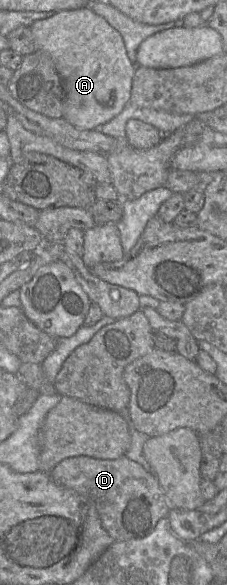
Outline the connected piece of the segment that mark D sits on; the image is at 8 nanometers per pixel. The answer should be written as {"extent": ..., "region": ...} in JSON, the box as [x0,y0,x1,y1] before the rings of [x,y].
{"extent":[50,455,173,541],"region":[[[125,455],[118,459],[89,456],[68,457],[50,472],[52,480],[89,499],[96,507],[103,528],[114,541],[125,541],[149,535],[157,522],[173,508],[152,472]]]}

